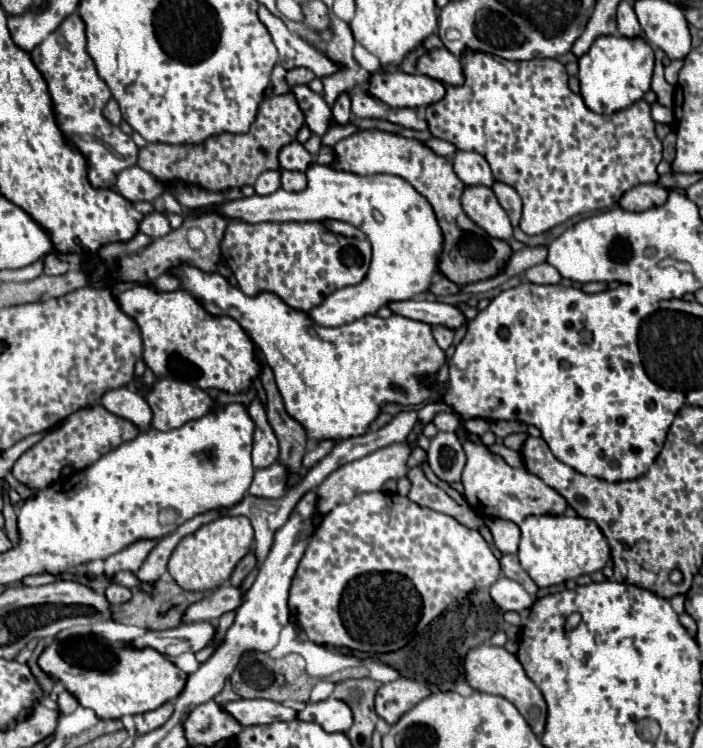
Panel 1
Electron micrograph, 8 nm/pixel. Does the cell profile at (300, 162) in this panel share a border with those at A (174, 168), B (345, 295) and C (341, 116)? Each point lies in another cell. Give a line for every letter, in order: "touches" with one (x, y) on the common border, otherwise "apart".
A: touches (279, 153)
B: touches (308, 166)
C: apart

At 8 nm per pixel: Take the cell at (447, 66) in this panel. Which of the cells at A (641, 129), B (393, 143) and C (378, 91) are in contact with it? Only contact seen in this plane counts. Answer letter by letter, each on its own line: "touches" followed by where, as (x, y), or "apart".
A: touches (462, 73)
B: apart
C: touches (431, 78)

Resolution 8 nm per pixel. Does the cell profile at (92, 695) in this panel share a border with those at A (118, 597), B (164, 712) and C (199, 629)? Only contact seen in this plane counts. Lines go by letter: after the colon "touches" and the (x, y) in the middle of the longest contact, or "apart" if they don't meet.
A: apart
B: touches (153, 709)
C: touches (149, 648)

